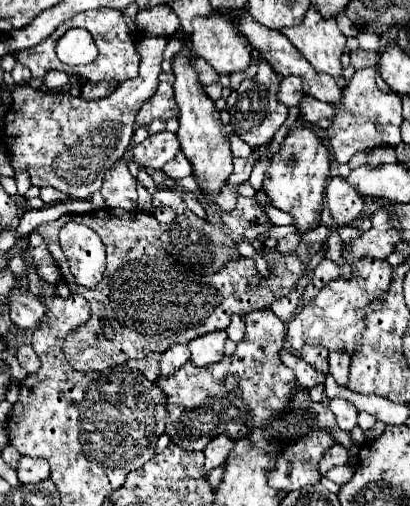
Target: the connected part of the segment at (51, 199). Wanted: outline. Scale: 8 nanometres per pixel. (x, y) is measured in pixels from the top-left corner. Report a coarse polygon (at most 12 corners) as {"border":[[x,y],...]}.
{"border":[[43,187],[39,197],[43,203],[65,201],[67,195],[53,187]]}

